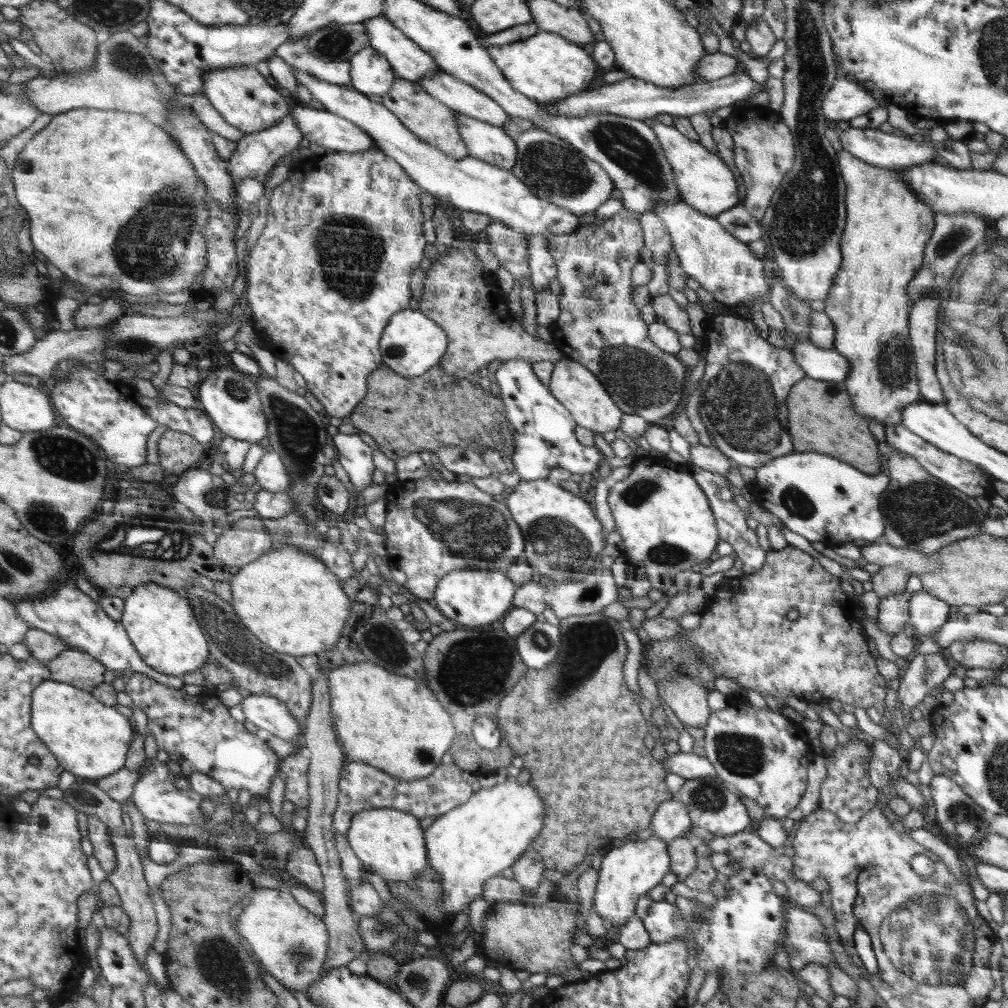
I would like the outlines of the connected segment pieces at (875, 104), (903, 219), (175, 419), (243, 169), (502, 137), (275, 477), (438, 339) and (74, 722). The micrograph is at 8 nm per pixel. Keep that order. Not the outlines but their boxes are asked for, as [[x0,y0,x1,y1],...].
[[822,78,886,123],[823,150,935,427],[53,365,216,467],[228,115,303,188],[458,114,518,171],[252,449,292,492],[379,308,450,377],[33,680,137,779]]

